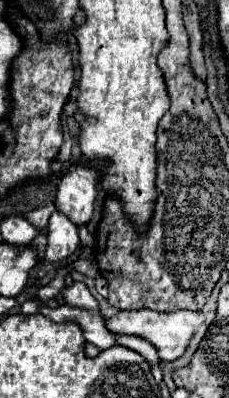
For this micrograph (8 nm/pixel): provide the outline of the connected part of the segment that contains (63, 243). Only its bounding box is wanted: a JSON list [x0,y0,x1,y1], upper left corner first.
[46,211,80,263]

